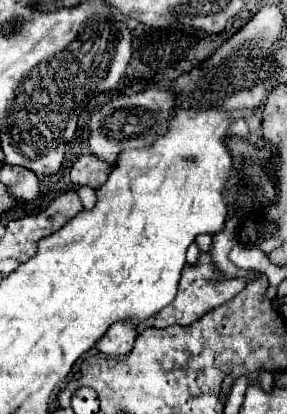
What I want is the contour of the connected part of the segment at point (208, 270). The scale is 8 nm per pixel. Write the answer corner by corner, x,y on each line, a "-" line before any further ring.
200,253
200,259
196,265
186,265
182,269
182,279
178,285
178,295
176,299
166,305
154,319
154,327
162,329
162,327
170,327
170,325
190,325
194,321
198,321
200,317
204,317
204,313
224,305
226,301
230,301
238,291
242,291
244,281
242,279
234,279
234,281
222,281
218,277
218,273
214,273
214,265
208,253

